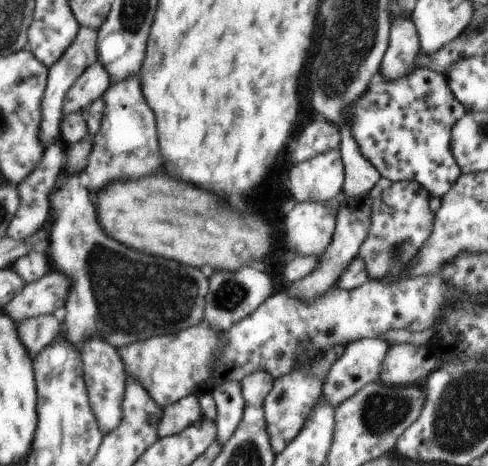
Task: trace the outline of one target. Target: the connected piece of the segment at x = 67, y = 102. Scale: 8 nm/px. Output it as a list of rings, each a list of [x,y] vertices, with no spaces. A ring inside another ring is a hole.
[[[95,61],[68,90],[63,105],[63,115],[85,113],[96,100],[102,98],[111,86],[108,72]]]

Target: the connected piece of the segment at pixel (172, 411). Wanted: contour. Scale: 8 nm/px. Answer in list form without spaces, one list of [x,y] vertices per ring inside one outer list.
[[[198,394],[189,395],[162,408],[157,429],[158,439],[179,434],[203,418],[197,398]]]

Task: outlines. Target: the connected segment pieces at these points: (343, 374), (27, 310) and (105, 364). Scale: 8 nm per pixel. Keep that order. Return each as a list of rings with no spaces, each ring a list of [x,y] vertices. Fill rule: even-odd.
[[[381,336],[365,337],[346,345],[327,373],[322,392],[324,401],[328,401],[336,410],[340,403],[351,398],[364,386],[379,381],[381,367],[390,348],[389,343]]]
[[[60,272],[43,275],[39,280],[26,284],[6,306],[4,312],[14,320],[26,320],[30,316],[54,314],[58,308],[64,306],[68,294],[68,280],[60,276]]]
[[[92,335],[82,344],[82,362],[84,362],[84,380],[90,396],[90,407],[103,435],[115,430],[123,418],[123,401],[127,375],[121,357],[114,346],[110,346],[104,338]]]

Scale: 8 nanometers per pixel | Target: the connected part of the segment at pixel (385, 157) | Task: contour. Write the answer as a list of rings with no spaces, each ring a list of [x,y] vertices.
[[[418,67],[410,75],[392,83],[384,82],[380,74],[376,74],[372,78],[368,92],[362,96],[360,104],[352,110],[352,124],[349,125],[360,153],[372,164],[380,177],[391,182],[415,181],[430,192],[430,198],[442,198],[461,176],[461,171],[450,151],[450,140],[453,125],[461,120],[465,113],[464,106],[447,88],[442,73]]]

